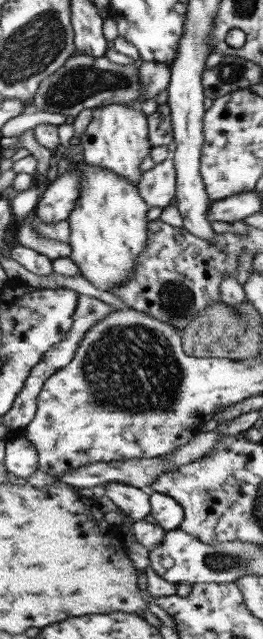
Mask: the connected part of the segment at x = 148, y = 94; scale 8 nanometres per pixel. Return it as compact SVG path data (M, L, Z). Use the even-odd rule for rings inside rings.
M143 61L141 72L142 97L129 105L139 106L142 100L157 98L162 90L167 90L171 82L171 68L160 61Z

